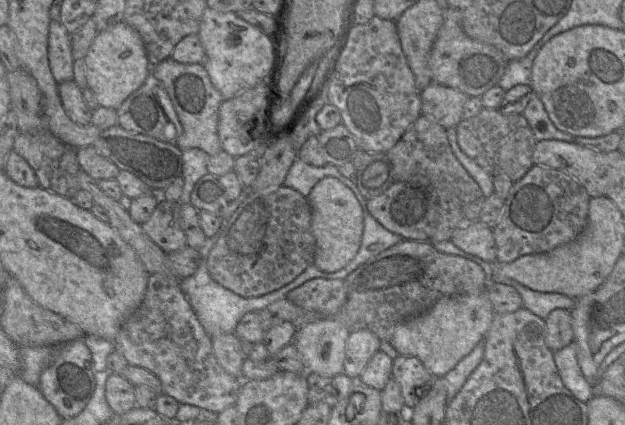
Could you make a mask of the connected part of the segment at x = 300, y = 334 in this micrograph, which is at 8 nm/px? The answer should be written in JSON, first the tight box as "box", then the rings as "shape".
{"box":[293,318,349,378],"shape":[[[324,318],[299,328],[293,344],[305,363],[306,373],[315,373],[332,378],[343,374],[346,342],[349,335],[348,329],[334,318]]]}

